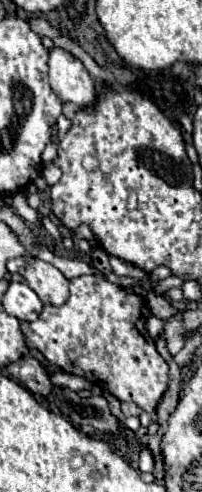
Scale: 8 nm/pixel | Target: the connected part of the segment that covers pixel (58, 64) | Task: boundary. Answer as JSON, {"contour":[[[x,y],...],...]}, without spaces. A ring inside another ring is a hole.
{"contour":[[[62,48],[50,50],[50,84],[62,102],[88,108],[96,102],[96,86],[84,64]]]}

